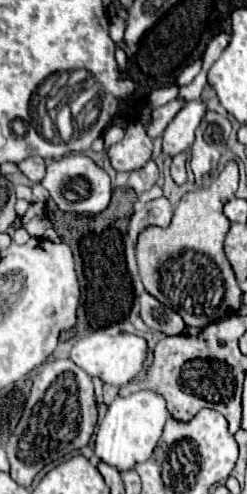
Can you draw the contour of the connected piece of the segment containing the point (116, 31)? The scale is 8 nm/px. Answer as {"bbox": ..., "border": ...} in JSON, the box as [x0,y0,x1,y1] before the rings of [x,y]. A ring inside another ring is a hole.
{"bbox":[109,16,125,44],"border":[[[117,16],[111,20],[111,26],[109,26],[109,36],[115,44],[121,44],[123,42],[123,32],[125,32],[125,22]]]}

